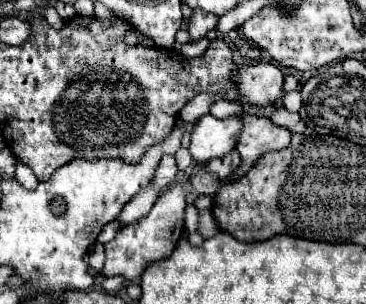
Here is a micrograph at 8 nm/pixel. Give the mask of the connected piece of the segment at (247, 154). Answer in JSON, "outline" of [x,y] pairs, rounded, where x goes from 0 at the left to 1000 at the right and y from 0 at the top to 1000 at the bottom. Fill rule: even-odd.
{"outline":[[[667,372],[656,378],[656,405],[661,438],[645,477],[656,503],[656,543],[645,549],[634,589],[656,589],[683,563],[705,516],[716,516],[727,497],[760,497],[787,484],[798,457],[798,438],[781,418],[743,405],[732,385]]]}

